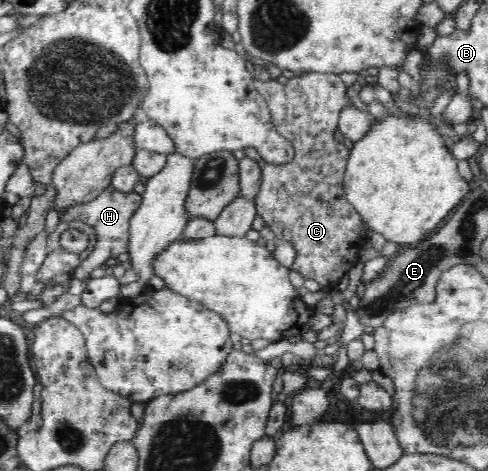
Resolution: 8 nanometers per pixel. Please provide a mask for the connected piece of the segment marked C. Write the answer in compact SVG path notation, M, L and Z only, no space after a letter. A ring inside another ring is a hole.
M317 73L286 74L281 81L267 82L255 80L256 90L263 96L268 109L269 121L275 132L287 141L294 150L292 158L282 164L266 162L255 148L245 149L245 155L260 165L259 189L255 195L256 215L273 231L276 240L287 241L295 249L287 271L295 272L305 281L313 281L317 287L330 288L355 266L359 249L367 245L369 224L363 221L358 211L347 201L342 188L342 171L348 156L347 145L334 137L336 111L341 104L349 102L346 96L346 83L340 75Z

